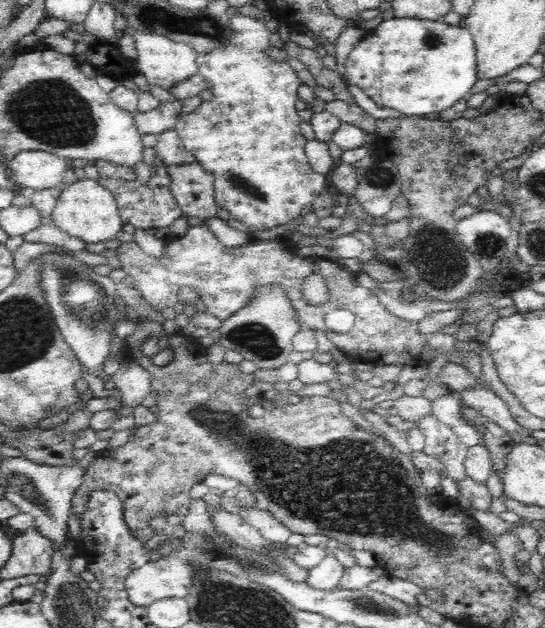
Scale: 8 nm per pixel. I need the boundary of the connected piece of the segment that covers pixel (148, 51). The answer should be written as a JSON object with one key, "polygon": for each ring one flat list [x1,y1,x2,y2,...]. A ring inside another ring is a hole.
{"polygon":[[128,28,125,34,133,37,134,51,137,53,136,71,143,74,149,83,167,89,169,85,197,73,197,64,195,64,197,52,189,44,179,43,165,36,137,29]]}

